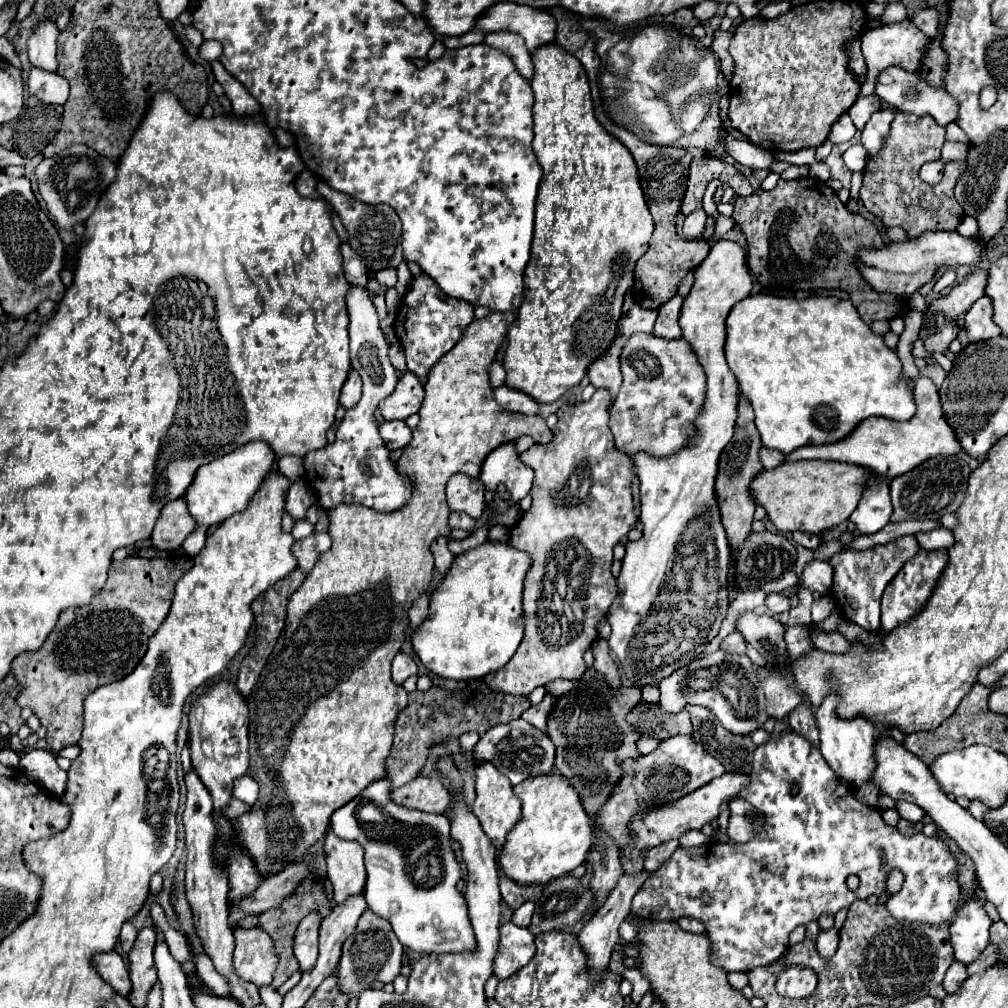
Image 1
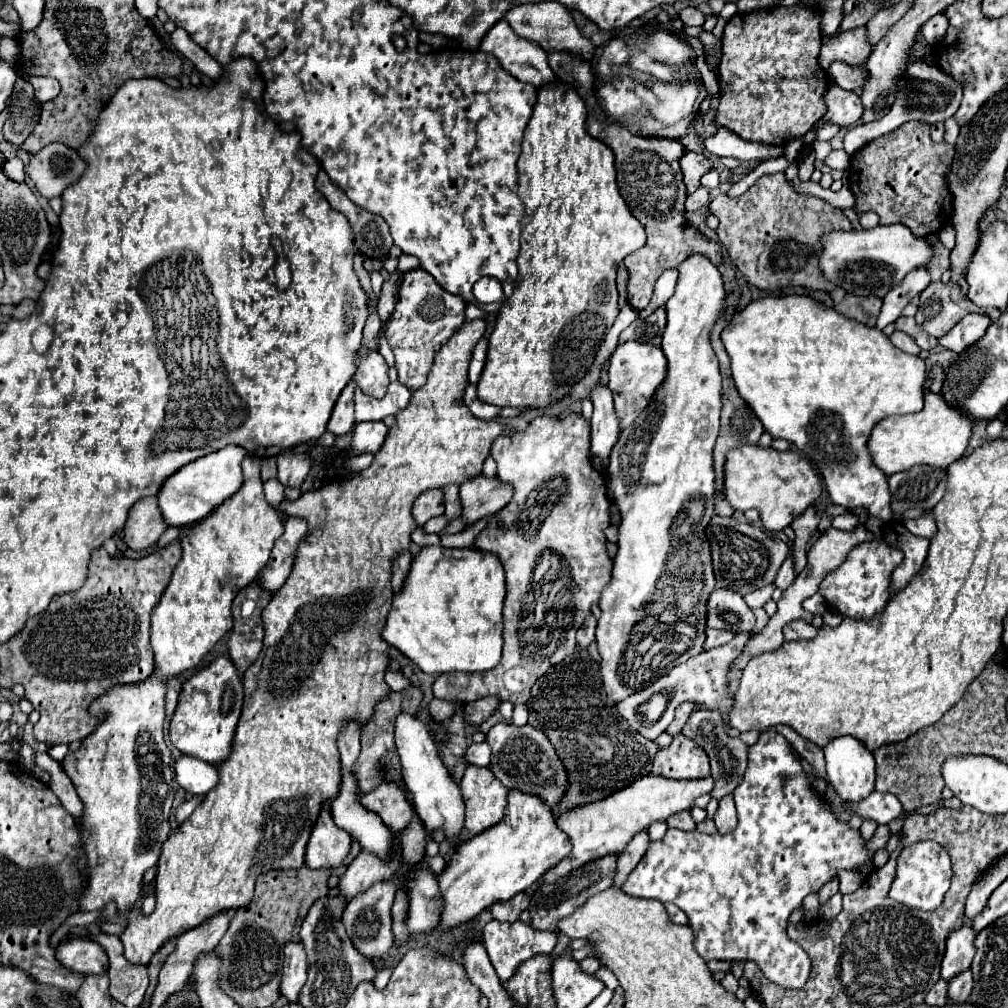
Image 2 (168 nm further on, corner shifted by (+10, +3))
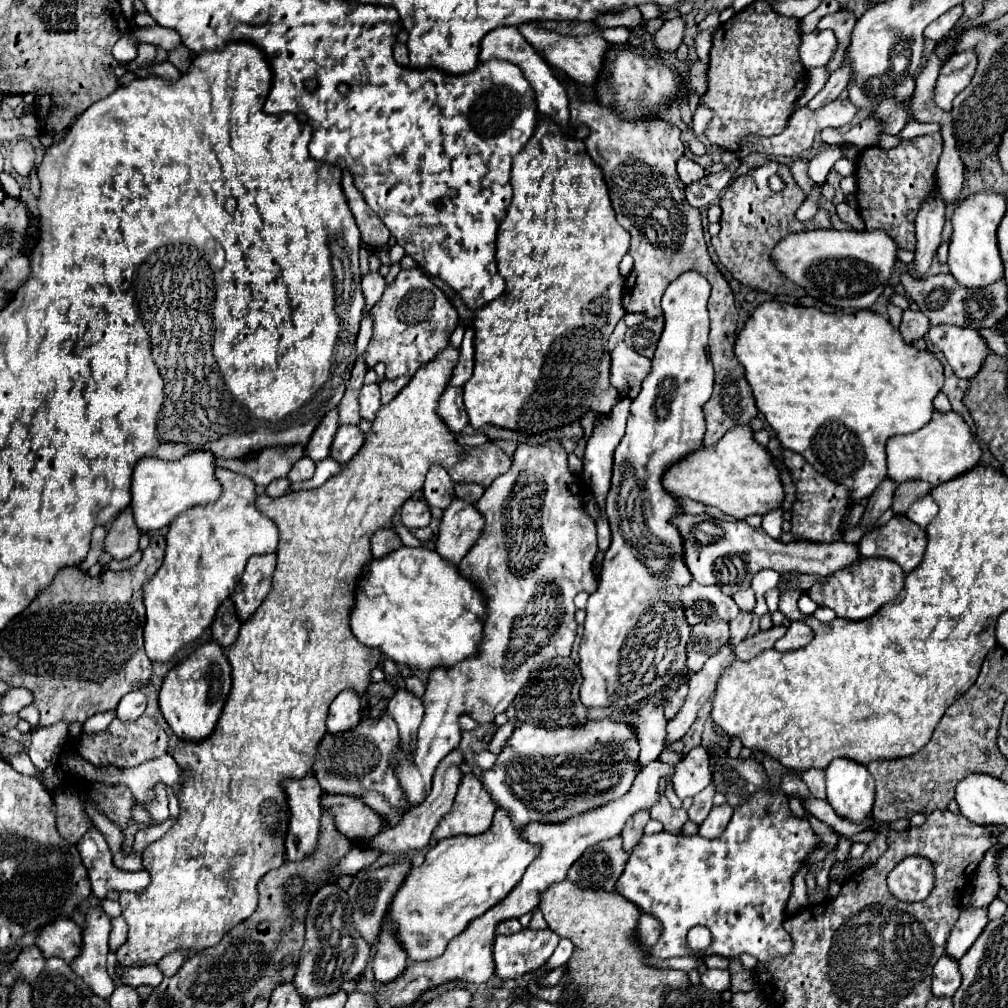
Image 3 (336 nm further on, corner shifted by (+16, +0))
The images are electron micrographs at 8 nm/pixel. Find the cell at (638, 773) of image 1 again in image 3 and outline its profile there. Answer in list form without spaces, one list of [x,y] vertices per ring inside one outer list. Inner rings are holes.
[[[696,746],[688,754],[682,754],[682,758],[674,764],[672,786],[680,800],[688,796],[690,798],[696,796],[710,782],[712,782],[712,774],[708,764],[708,752],[702,746]]]

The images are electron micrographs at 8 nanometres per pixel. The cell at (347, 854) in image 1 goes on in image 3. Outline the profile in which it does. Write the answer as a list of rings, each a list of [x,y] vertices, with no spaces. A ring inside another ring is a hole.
[[[314,776],[284,782],[292,820],[286,836],[286,856],[290,862],[300,862],[316,852],[320,838],[320,798],[322,788]]]

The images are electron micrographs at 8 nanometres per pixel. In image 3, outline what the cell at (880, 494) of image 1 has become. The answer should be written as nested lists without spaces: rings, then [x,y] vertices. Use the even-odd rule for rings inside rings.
[[[776,300],[762,302],[760,306],[756,306],[756,310],[752,312],[752,316],[744,324],[744,328],[738,332],[738,336],[734,340],[734,356],[738,358],[740,366],[744,368],[744,376],[748,378],[748,384],[752,388],[756,408],[764,414],[770,428],[778,434],[778,440],[780,440],[782,448],[802,454],[804,460],[810,462],[820,474],[828,476],[836,484],[844,484],[850,490],[850,502],[852,504],[858,504],[860,500],[870,498],[870,494],[886,478],[886,454],[884,454],[886,440],[890,436],[894,436],[894,434],[908,434],[908,432],[916,432],[918,428],[922,428],[930,420],[932,410],[934,410],[932,400],[940,392],[940,388],[944,384],[944,370],[942,370],[942,364],[934,358],[934,354],[930,354],[928,350],[920,352],[914,346],[906,344],[902,340],[902,336],[890,326],[890,322],[884,316],[880,316],[880,314],[876,314],[872,310],[860,310],[856,314],[844,314],[844,312],[826,314],[826,312],[822,312],[818,308],[794,306],[794,304],[776,302]]]

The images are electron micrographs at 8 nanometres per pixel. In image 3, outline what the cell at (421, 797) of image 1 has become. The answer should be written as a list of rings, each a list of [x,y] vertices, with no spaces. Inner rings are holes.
[[[324,794],[322,806],[334,810],[336,828],[350,840],[364,842],[384,830],[382,818],[376,814],[376,810],[364,806],[360,798],[346,794],[344,796]]]

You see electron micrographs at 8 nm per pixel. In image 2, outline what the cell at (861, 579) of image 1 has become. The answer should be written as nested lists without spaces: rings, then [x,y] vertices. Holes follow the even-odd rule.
[[[868,541],[860,543],[846,561],[836,569],[830,571],[824,581],[820,583],[820,593],[826,599],[828,607],[840,611],[844,617],[868,621],[876,613],[884,609],[890,599],[890,585],[892,585],[892,571],[902,563],[902,551],[892,549],[884,541]]]

